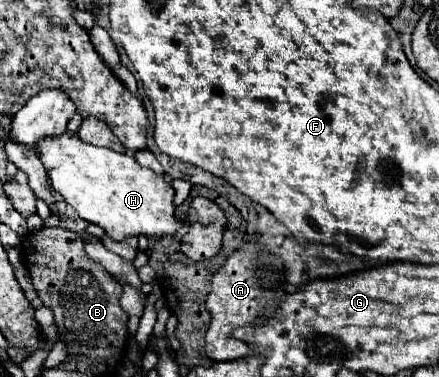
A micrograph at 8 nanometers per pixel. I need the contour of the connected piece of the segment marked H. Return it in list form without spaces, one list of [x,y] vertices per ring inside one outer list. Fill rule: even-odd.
[[[76,133],[42,139],[36,145],[36,151],[46,167],[50,187],[60,193],[82,219],[100,225],[114,241],[128,235],[164,237],[176,233],[172,185],[154,171],[140,167],[130,153],[120,155],[110,149],[94,147],[80,141]]]

